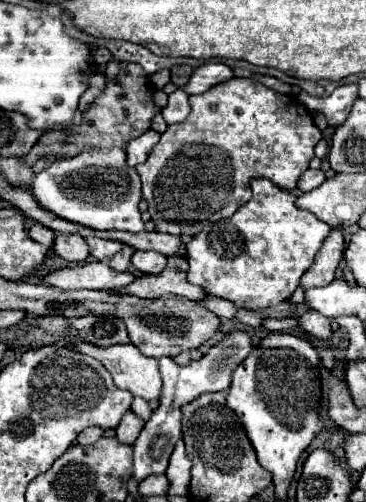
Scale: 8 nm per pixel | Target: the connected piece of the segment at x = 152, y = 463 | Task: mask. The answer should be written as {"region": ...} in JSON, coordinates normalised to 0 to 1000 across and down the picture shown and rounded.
{"region":[[[637,659],[615,667],[593,687],[582,687],[549,715],[516,719],[511,727],[478,723],[467,711],[440,711],[440,751],[445,751],[445,779],[434,795],[434,811],[418,819],[413,835],[396,843],[385,867],[363,882],[363,950],[374,958],[407,950],[413,942],[451,942],[462,910],[473,902],[478,882],[495,875],[495,811],[522,803],[544,787],[615,779],[631,767],[631,747],[653,723],[686,703],[686,671],[675,659]]]}

